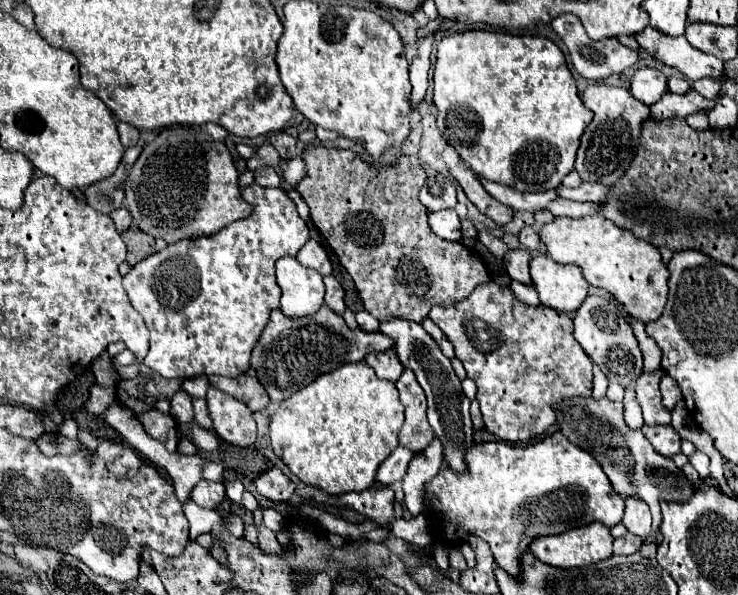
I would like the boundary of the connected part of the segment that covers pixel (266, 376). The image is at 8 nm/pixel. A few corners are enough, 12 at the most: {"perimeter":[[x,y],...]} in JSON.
{"perimeter":[[327,306],[271,310],[251,368],[271,402],[395,348]]}

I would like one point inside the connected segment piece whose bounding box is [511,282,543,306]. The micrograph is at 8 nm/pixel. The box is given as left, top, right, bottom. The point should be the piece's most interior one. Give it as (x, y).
(528, 294)

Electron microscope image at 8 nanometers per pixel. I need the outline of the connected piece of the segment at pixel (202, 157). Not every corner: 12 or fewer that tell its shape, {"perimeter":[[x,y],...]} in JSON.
{"perimeter":[[165,128],[125,180],[141,232],[173,244],[253,212],[225,144]]}

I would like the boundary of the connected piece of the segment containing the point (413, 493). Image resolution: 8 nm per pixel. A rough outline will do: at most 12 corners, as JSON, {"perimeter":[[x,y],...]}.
{"perimeter":[[437,438],[427,452],[413,456],[403,478],[405,506],[425,512],[425,484],[443,464]]}

